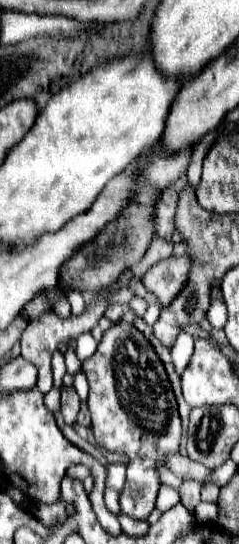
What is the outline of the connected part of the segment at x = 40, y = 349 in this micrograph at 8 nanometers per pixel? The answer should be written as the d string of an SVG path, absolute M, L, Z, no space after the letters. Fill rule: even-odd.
M121 287L121 289L119 289L115 295L111 295L107 301L95 301L95 303L91 303L91 305L85 309L83 315L73 315L71 319L61 319L61 317L57 317L55 313L47 313L47 315L43 315L41 319L31 321L31 323L27 325L27 329L23 331L23 335L21 335L21 355L23 355L25 359L29 359L29 361L39 369L37 389L39 389L41 393L47 393L47 391L53 387L53 377L51 377L51 355L53 355L55 349L59 347L59 343L68 341L69 344L72 340L77 339L81 333L91 331L91 329L97 325L99 317L105 313L105 309L107 309L111 303L117 303L117 301L119 301L119 303L129 303L133 297L135 297L133 289Z

